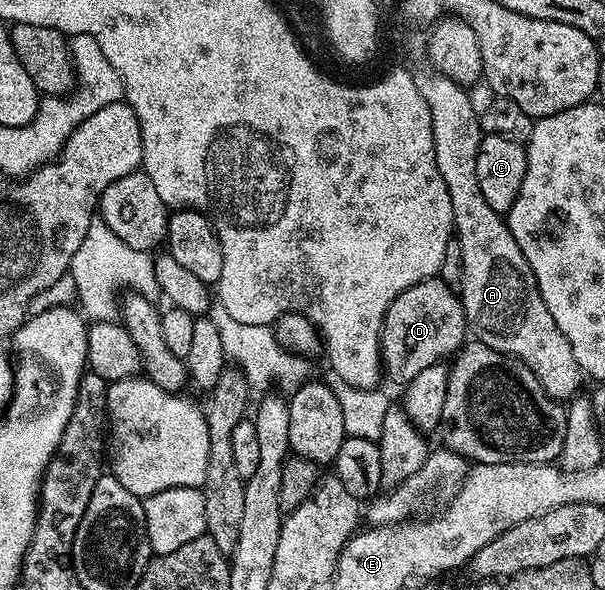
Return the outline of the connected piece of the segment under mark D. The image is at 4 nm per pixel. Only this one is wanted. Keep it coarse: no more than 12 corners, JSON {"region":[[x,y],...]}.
{"region":[[412,284],[382,325],[382,369],[405,384],[468,338],[455,287]]}

